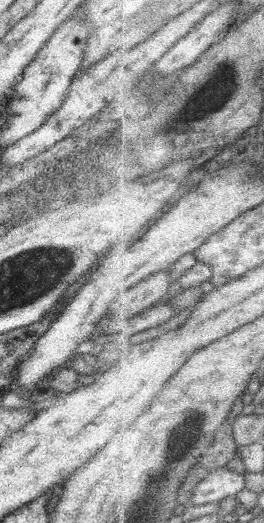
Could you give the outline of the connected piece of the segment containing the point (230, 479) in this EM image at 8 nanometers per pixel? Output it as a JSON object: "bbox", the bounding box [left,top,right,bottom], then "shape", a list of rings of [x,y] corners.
{"bbox":[191,466,248,506],"shape":[[[227,466],[215,470],[199,484],[191,503],[197,506],[219,504],[228,497],[237,497],[241,491],[248,489],[247,474],[235,473]]]}

